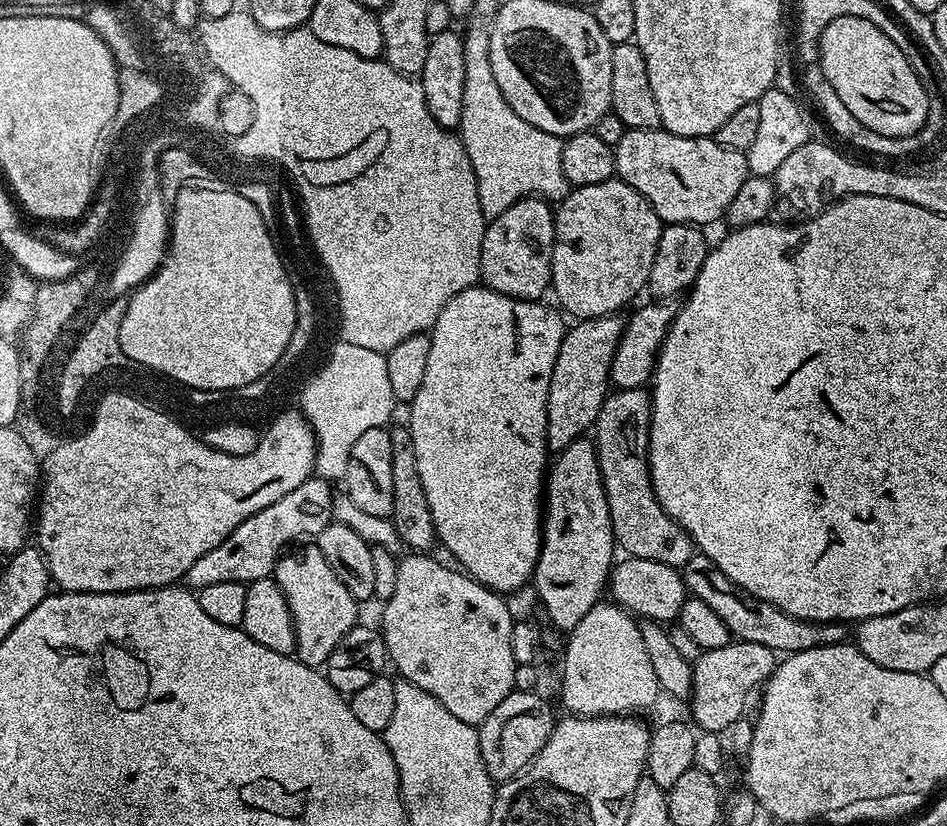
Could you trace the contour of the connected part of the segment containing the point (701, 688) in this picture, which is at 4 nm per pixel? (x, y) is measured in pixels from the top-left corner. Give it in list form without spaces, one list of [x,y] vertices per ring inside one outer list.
[[[745,640],[727,644],[721,648],[710,648],[701,651],[699,655],[700,657],[695,657],[692,666],[692,694],[690,697],[692,716],[690,715],[690,720],[700,732],[724,734],[724,731],[743,714],[744,707],[748,704],[748,695],[756,687],[757,691],[776,669],[778,656],[766,646],[758,646],[758,642],[746,642]]]

